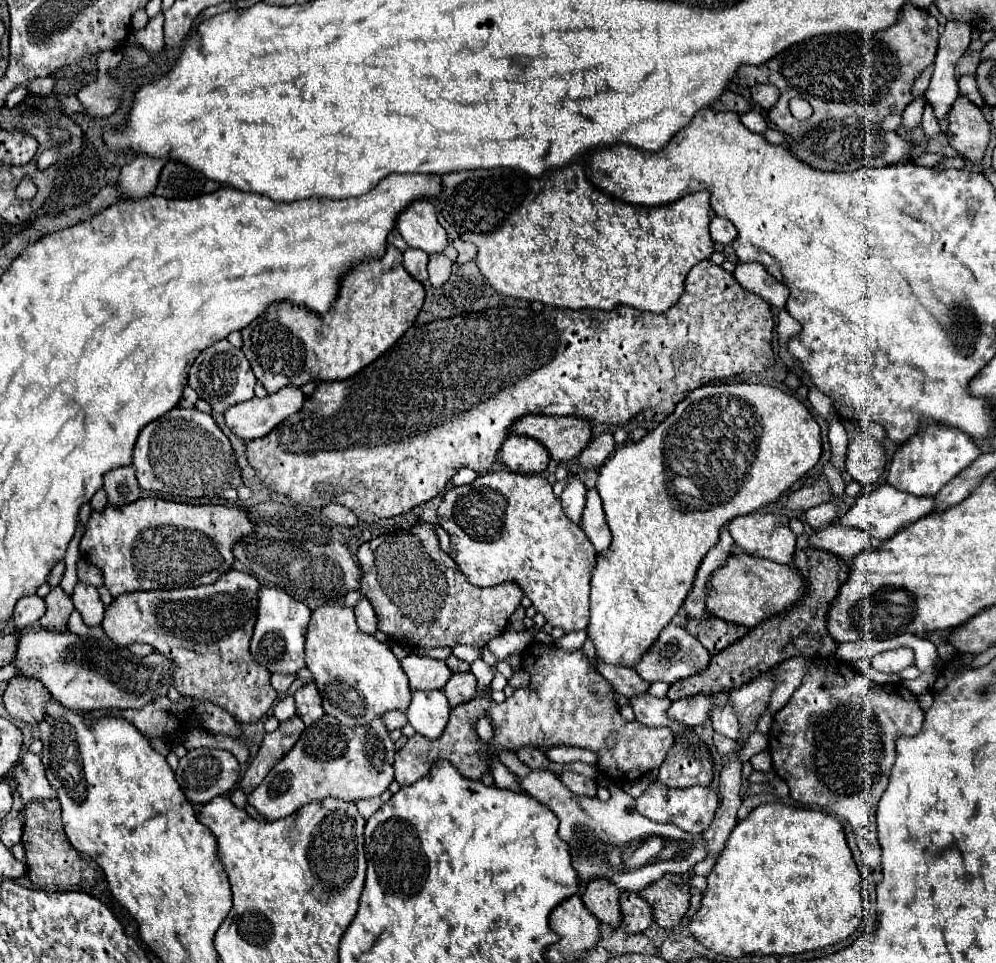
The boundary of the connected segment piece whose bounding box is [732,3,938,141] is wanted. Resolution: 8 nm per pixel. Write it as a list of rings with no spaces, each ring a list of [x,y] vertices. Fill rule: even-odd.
[[[906,3],[900,19],[890,29],[872,35],[818,35],[784,49],[762,65],[742,65],[732,81],[740,87],[758,83],[776,85],[782,95],[768,113],[768,119],[776,129],[794,141],[800,141],[824,119],[858,117],[870,123],[880,123],[892,113],[902,113],[914,101],[912,83],[928,65],[934,63],[936,45],[938,21],[930,13]],[[792,97],[810,101],[814,115],[808,121],[798,121],[792,117],[788,109],[788,101]]]

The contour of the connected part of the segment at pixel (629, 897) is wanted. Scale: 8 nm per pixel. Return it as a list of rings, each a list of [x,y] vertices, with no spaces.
[[[622,891],[620,897],[620,911],[622,911],[622,927],[628,933],[642,933],[652,923],[652,909],[638,893]]]

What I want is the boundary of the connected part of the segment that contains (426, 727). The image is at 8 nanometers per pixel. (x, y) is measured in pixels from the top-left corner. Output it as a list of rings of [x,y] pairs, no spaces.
[[[414,691],[412,703],[406,711],[408,723],[416,729],[416,733],[438,739],[448,723],[450,705],[446,701],[444,691]]]

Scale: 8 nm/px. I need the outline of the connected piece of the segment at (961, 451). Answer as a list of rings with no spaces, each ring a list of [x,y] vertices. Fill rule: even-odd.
[[[920,421],[918,431],[908,437],[892,455],[888,467],[888,483],[900,491],[934,497],[950,479],[954,479],[962,469],[966,469],[974,459],[978,459],[980,449],[974,441],[956,427],[946,427],[936,421]]]

